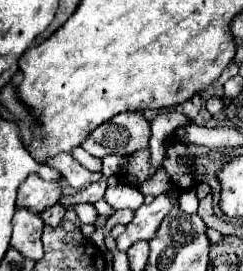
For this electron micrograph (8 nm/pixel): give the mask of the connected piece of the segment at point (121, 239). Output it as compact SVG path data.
M159 195L149 205L141 205L135 211L135 219L127 225L127 229L117 237L117 249L127 251L137 241L149 241L157 233L161 219L169 213L173 207L171 199L167 195Z

